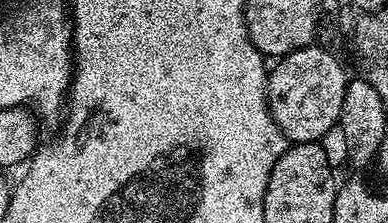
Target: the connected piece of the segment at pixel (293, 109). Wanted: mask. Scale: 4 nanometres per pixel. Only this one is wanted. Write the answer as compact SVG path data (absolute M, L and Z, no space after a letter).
M319 43L278 58L267 75L267 106L288 142L320 142L330 128L339 124L348 82L349 74L342 63Z

